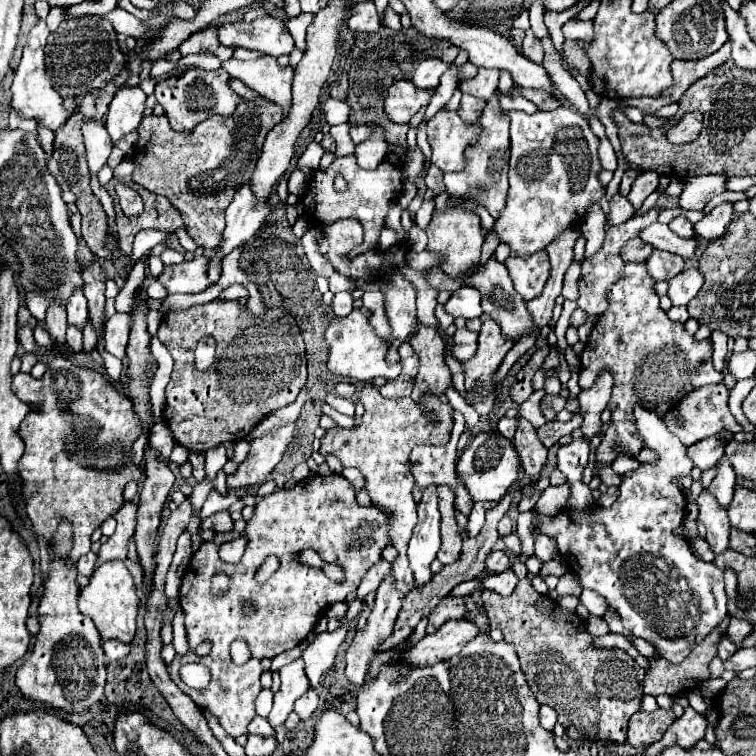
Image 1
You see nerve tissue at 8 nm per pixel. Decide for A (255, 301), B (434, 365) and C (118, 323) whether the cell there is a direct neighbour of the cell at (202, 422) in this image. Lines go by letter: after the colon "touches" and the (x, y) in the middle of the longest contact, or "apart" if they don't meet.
A: touches (254, 313)
B: apart
C: apart

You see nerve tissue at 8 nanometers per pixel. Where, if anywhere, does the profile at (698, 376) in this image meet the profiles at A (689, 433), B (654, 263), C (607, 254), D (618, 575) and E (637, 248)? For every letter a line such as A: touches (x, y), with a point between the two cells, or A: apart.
A: touches (689, 392)
B: touches (648, 272)
C: touches (609, 288)
D: touches (634, 420)
E: touches (635, 262)

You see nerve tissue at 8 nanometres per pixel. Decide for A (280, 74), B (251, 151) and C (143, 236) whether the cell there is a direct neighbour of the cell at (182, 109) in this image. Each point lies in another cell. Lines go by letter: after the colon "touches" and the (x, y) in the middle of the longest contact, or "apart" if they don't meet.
A: touches (225, 71)
B: touches (201, 120)
C: apart

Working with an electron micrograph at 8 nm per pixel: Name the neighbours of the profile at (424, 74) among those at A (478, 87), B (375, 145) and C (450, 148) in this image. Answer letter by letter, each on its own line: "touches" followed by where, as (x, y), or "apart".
A: apart
B: apart
C: apart

